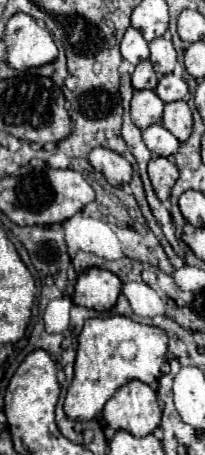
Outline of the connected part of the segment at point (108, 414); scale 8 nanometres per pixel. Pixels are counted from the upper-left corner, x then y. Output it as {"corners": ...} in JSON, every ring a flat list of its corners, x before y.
{"corners":[[132,380,104,404,102,416,112,430,126,430,132,436,142,438,154,432,162,412,156,392,148,384]]}

